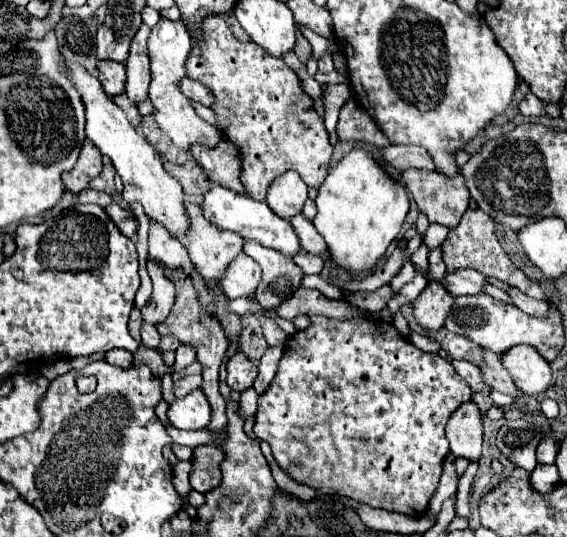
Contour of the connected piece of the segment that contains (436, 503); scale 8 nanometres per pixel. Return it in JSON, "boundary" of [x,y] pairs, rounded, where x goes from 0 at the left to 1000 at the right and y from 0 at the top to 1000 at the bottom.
{"boundary":[[[790,847],[790,851],[787,851],[787,862],[783,862],[783,881],[780,881],[780,888],[776,888],[776,903],[772,903],[769,918],[762,922],[762,933],[758,933],[755,952],[748,955],[748,963],[755,963],[755,959],[758,959],[758,963],[769,963],[769,959],[776,955],[776,948],[780,948],[780,937],[804,918],[804,899],[808,899],[808,892],[804,892],[804,881],[801,881],[797,862],[801,862],[801,847]]]}

